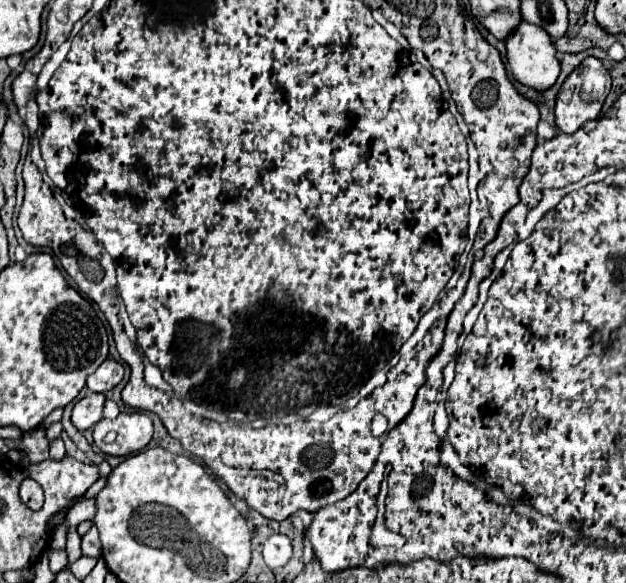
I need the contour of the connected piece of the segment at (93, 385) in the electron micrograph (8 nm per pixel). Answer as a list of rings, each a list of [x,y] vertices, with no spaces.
[[[108,358],[94,374],[88,376],[88,388],[92,392],[108,392],[122,380],[122,376],[124,376],[122,364]]]

